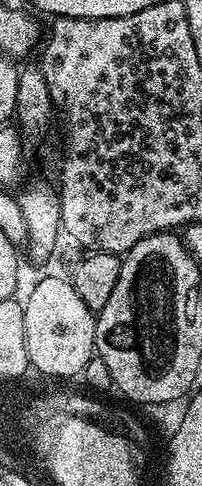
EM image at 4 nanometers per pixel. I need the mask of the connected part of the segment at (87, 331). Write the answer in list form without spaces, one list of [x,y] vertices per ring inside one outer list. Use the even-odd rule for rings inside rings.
[[[51,275],[48,279],[43,279],[31,292],[28,293],[27,299],[22,300],[23,316],[25,317],[25,349],[27,350],[27,362],[32,368],[35,367],[43,375],[52,375],[55,379],[67,379],[70,375],[86,372],[87,363],[96,354],[95,349],[95,320],[97,318],[96,312],[89,309],[89,305],[85,305],[85,301],[81,301],[81,297],[77,297],[77,289],[66,278],[58,279],[57,276]]]

